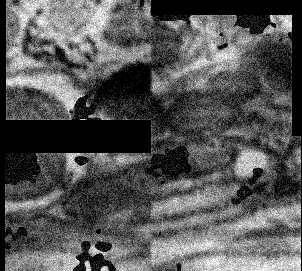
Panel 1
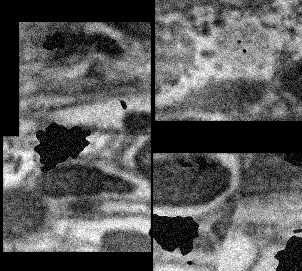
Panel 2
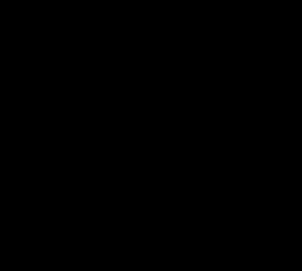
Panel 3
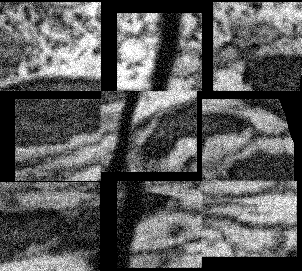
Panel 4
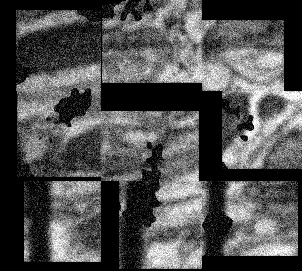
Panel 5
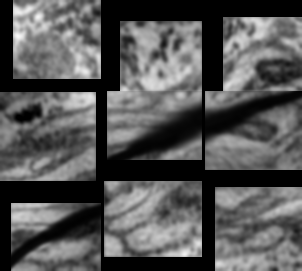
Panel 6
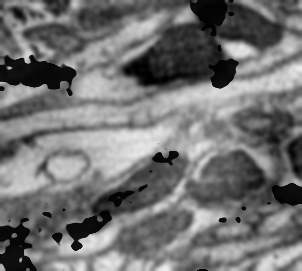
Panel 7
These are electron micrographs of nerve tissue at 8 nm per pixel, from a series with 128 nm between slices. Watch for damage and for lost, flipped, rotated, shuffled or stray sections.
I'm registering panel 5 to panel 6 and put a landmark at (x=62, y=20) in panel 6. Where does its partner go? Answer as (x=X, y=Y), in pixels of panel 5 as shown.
(x=164, y=12)

